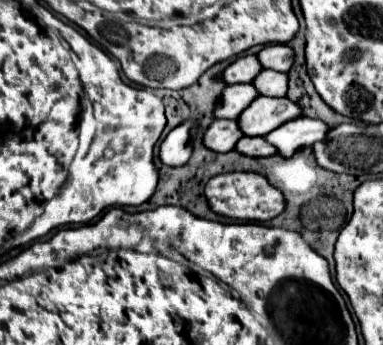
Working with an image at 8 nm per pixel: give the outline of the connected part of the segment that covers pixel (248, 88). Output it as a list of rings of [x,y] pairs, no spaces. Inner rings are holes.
[[[240,83],[240,85],[228,85],[218,101],[218,107],[214,109],[214,115],[218,119],[238,119],[238,115],[258,97],[258,89],[252,83]]]

